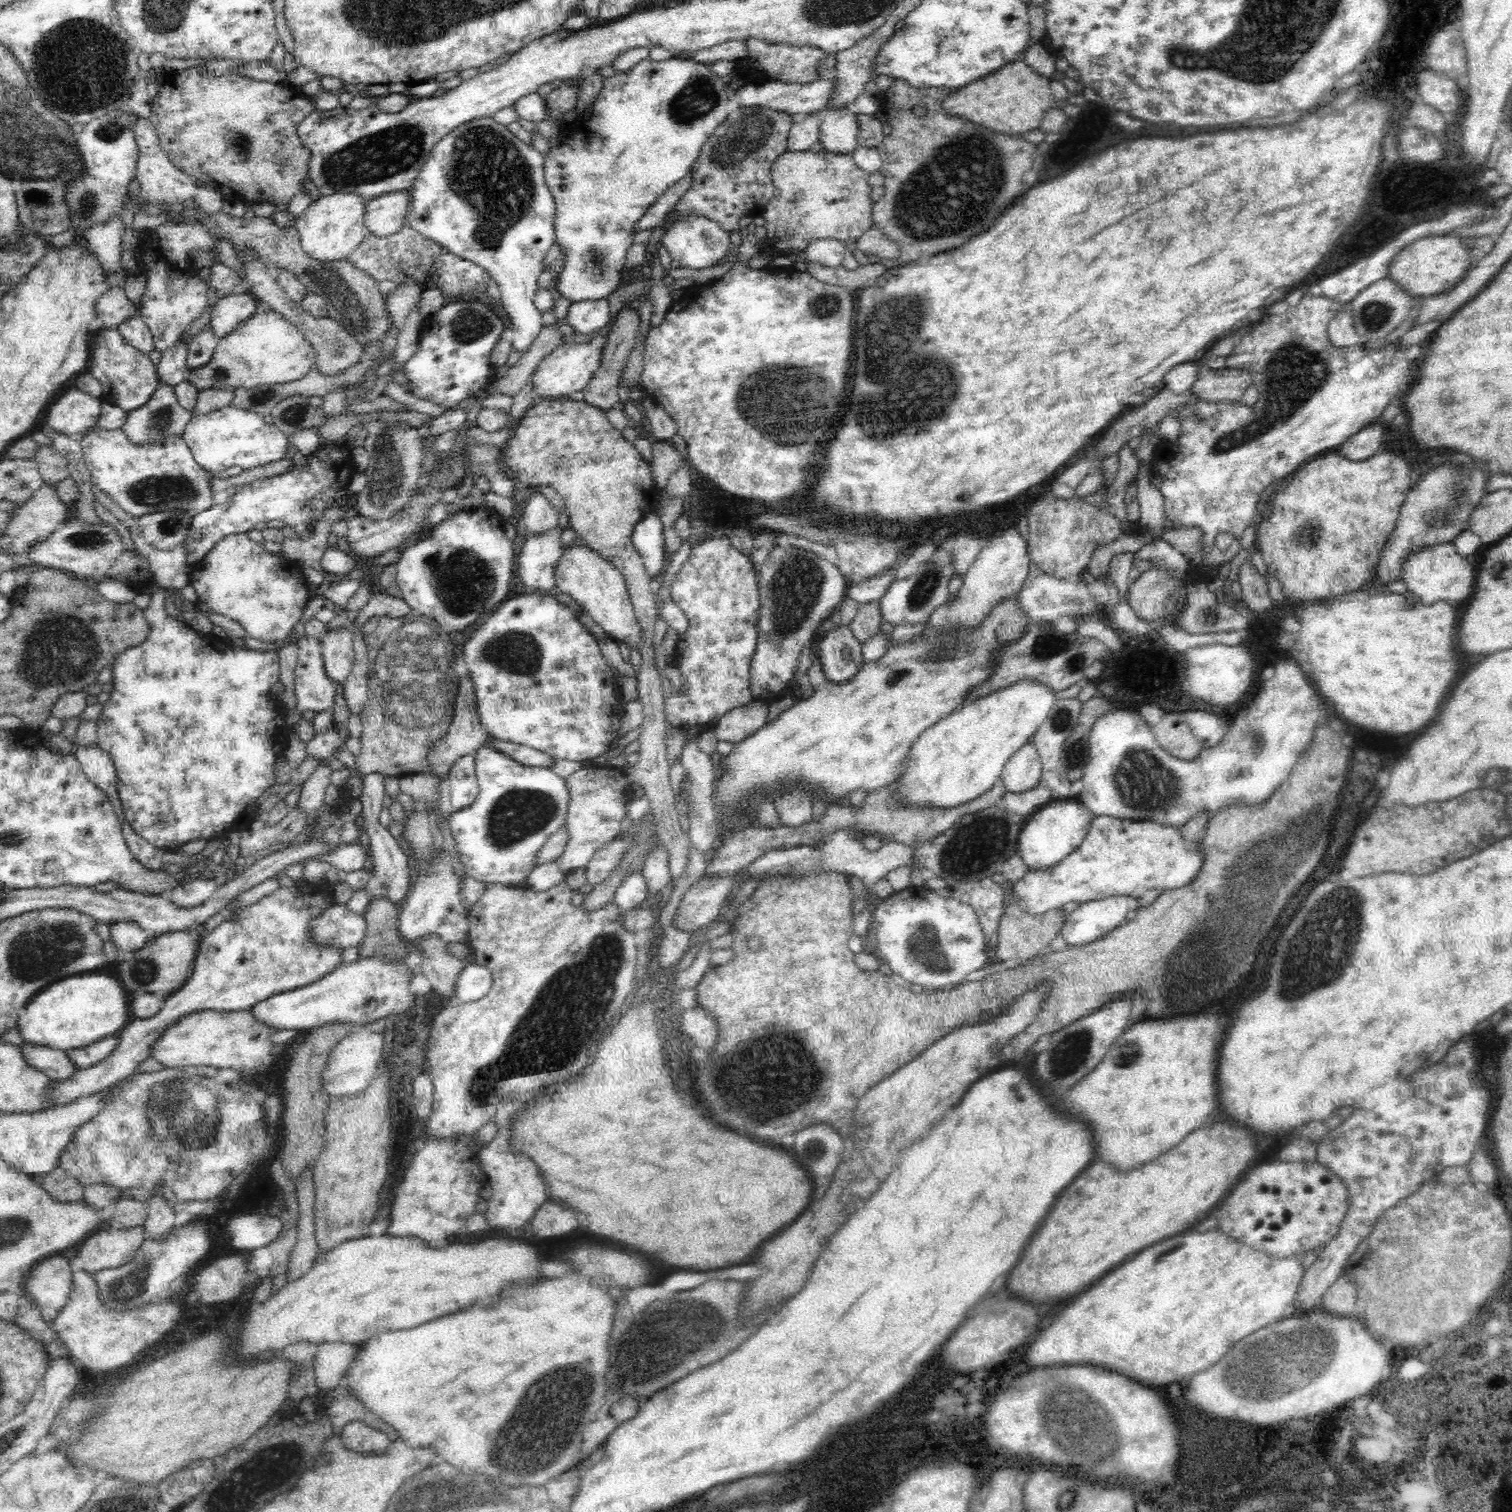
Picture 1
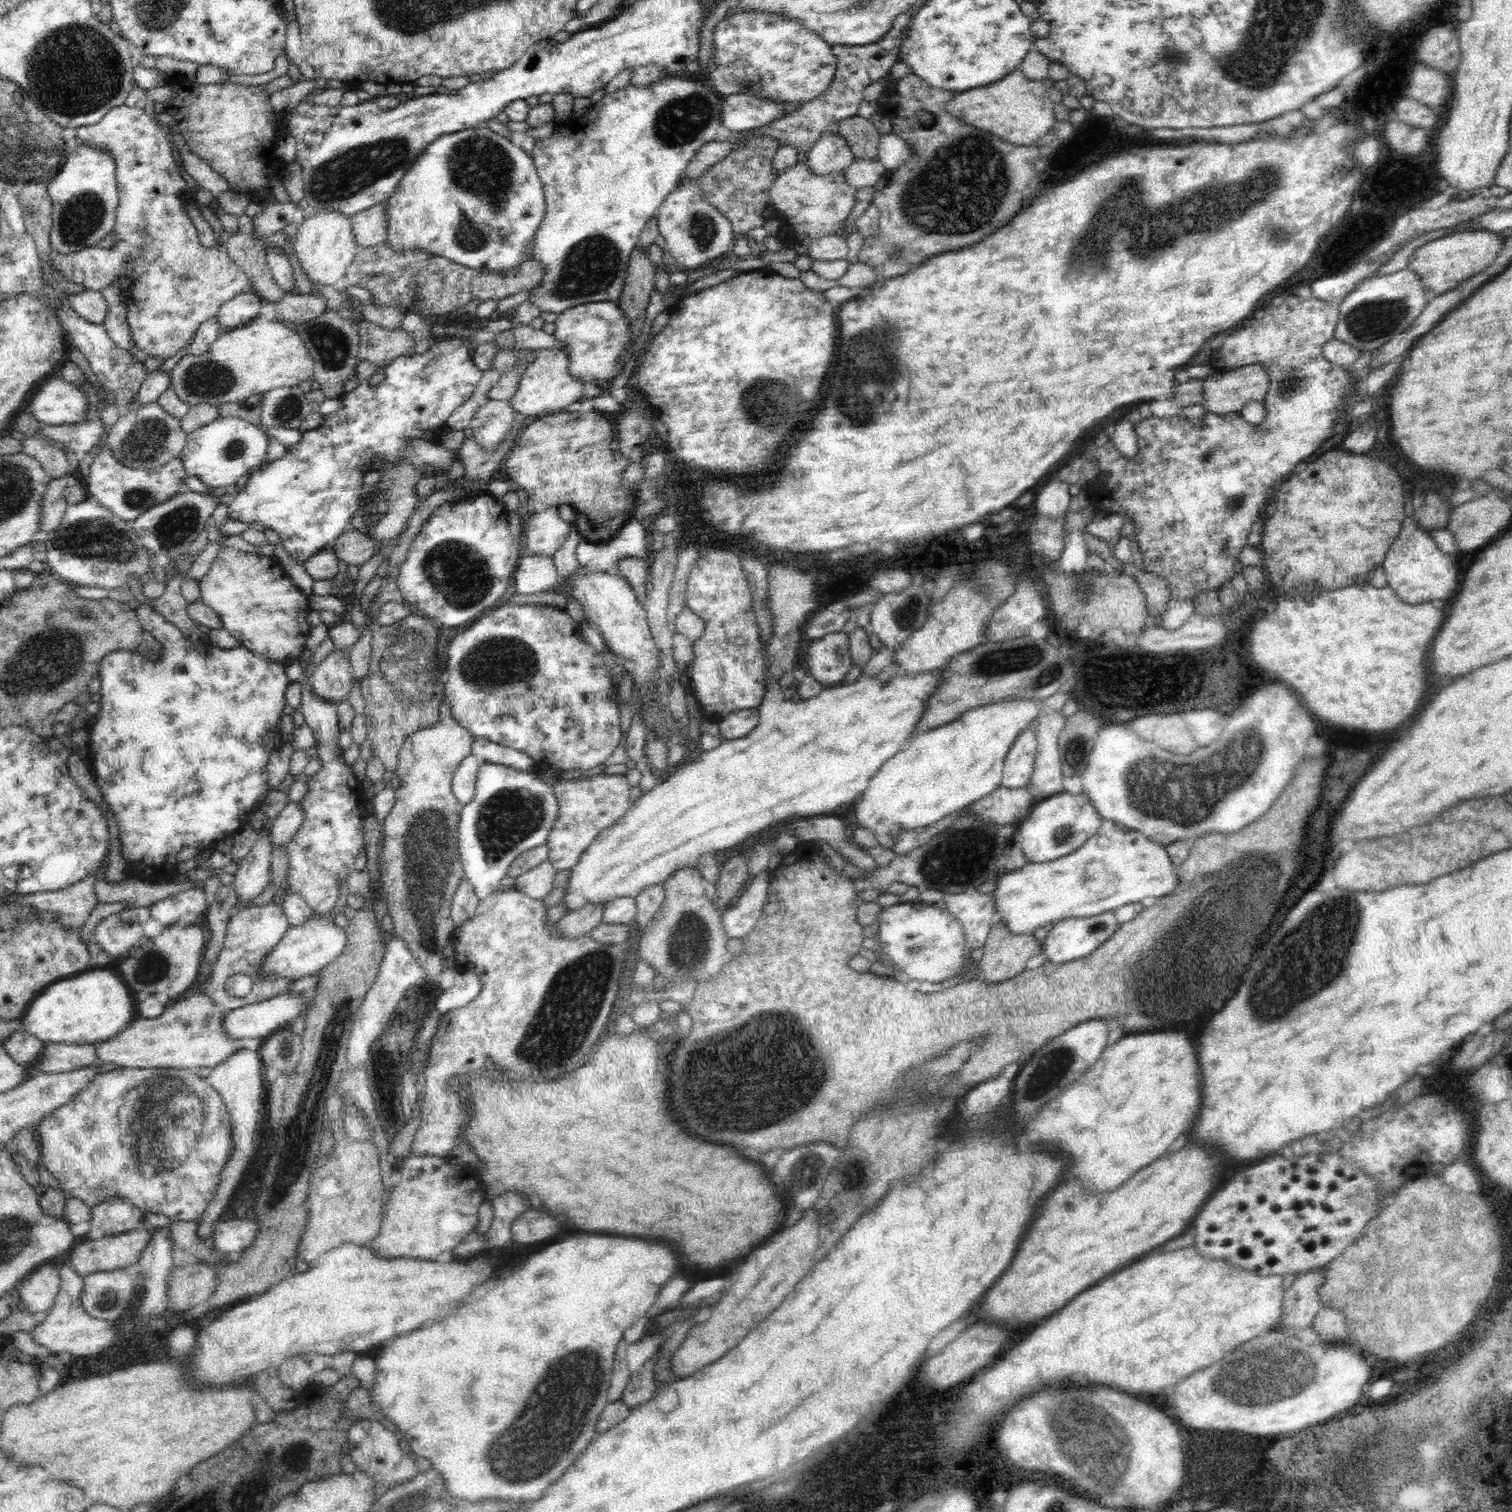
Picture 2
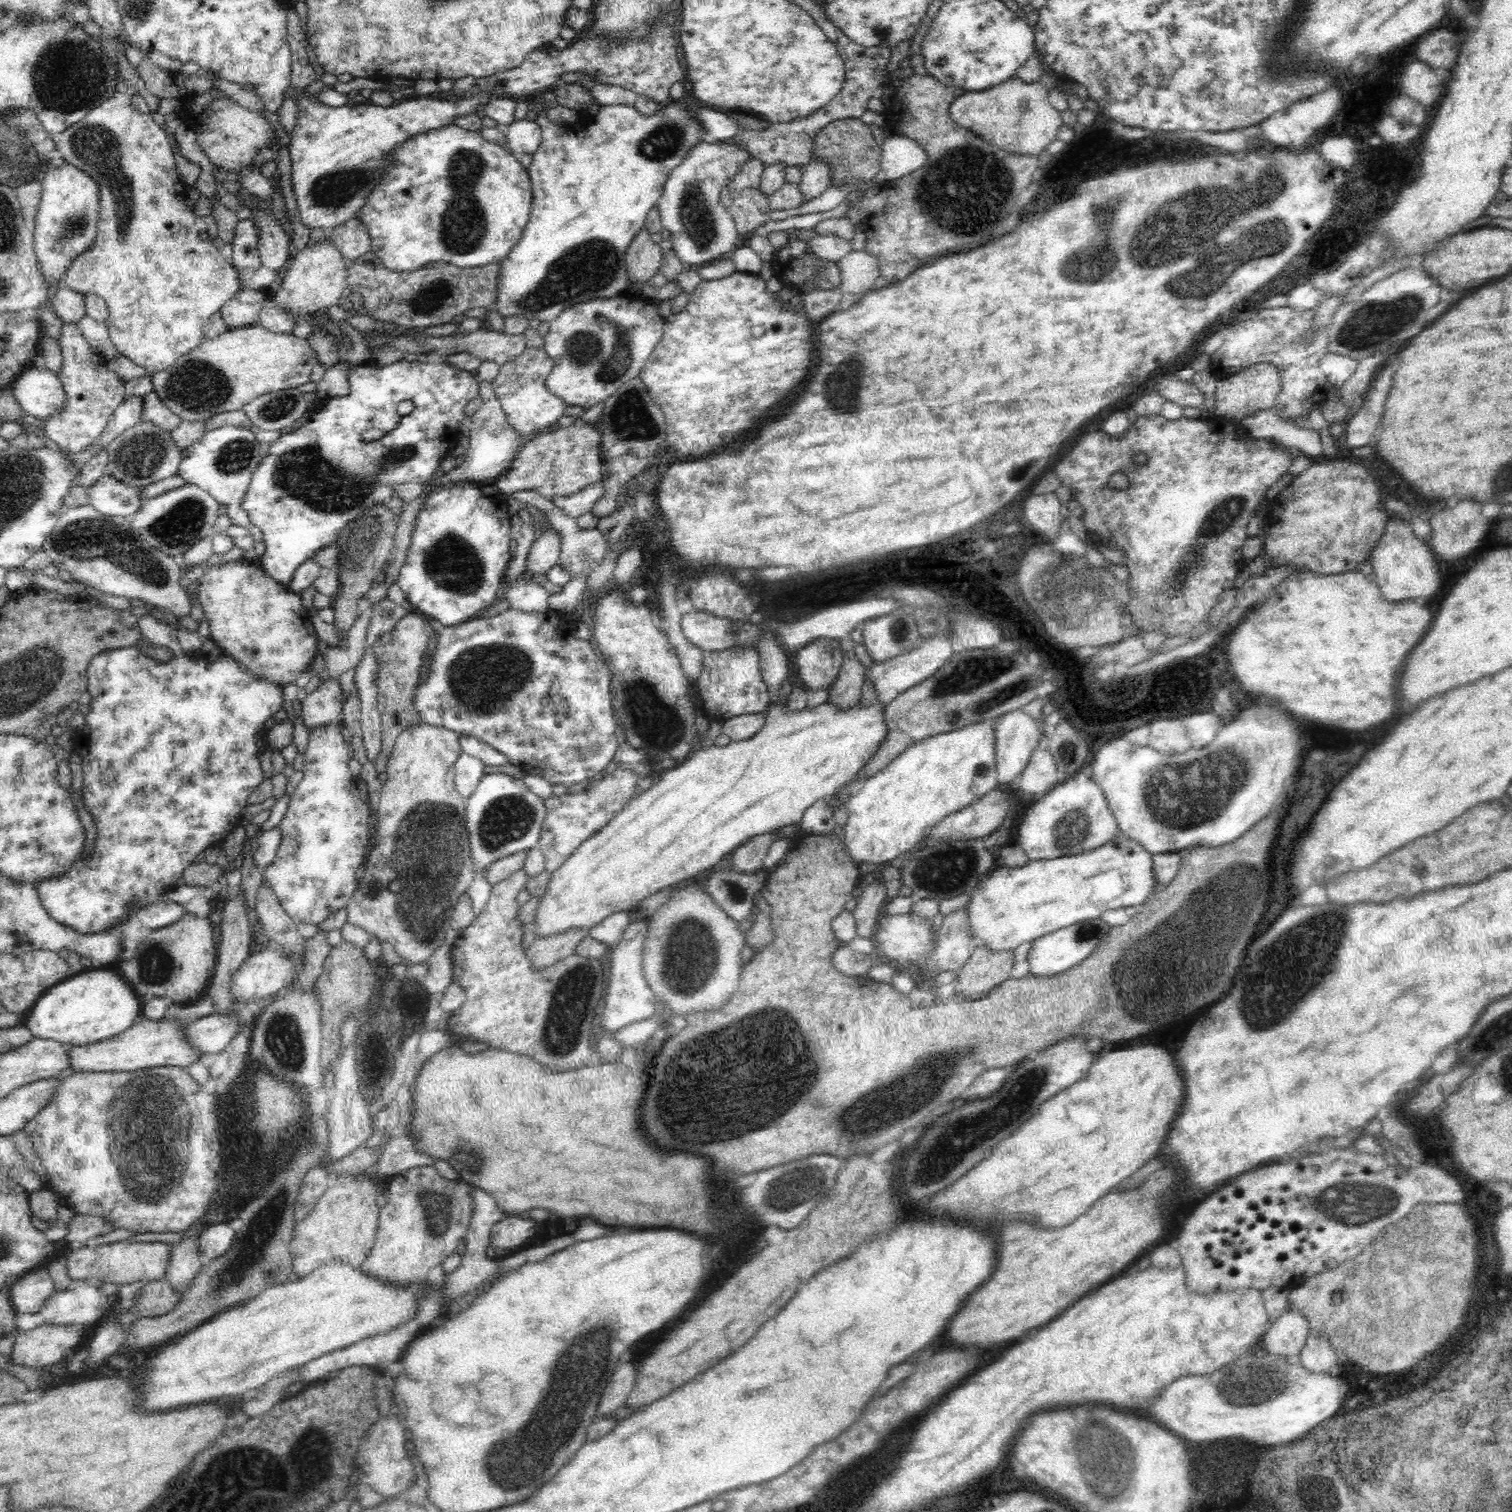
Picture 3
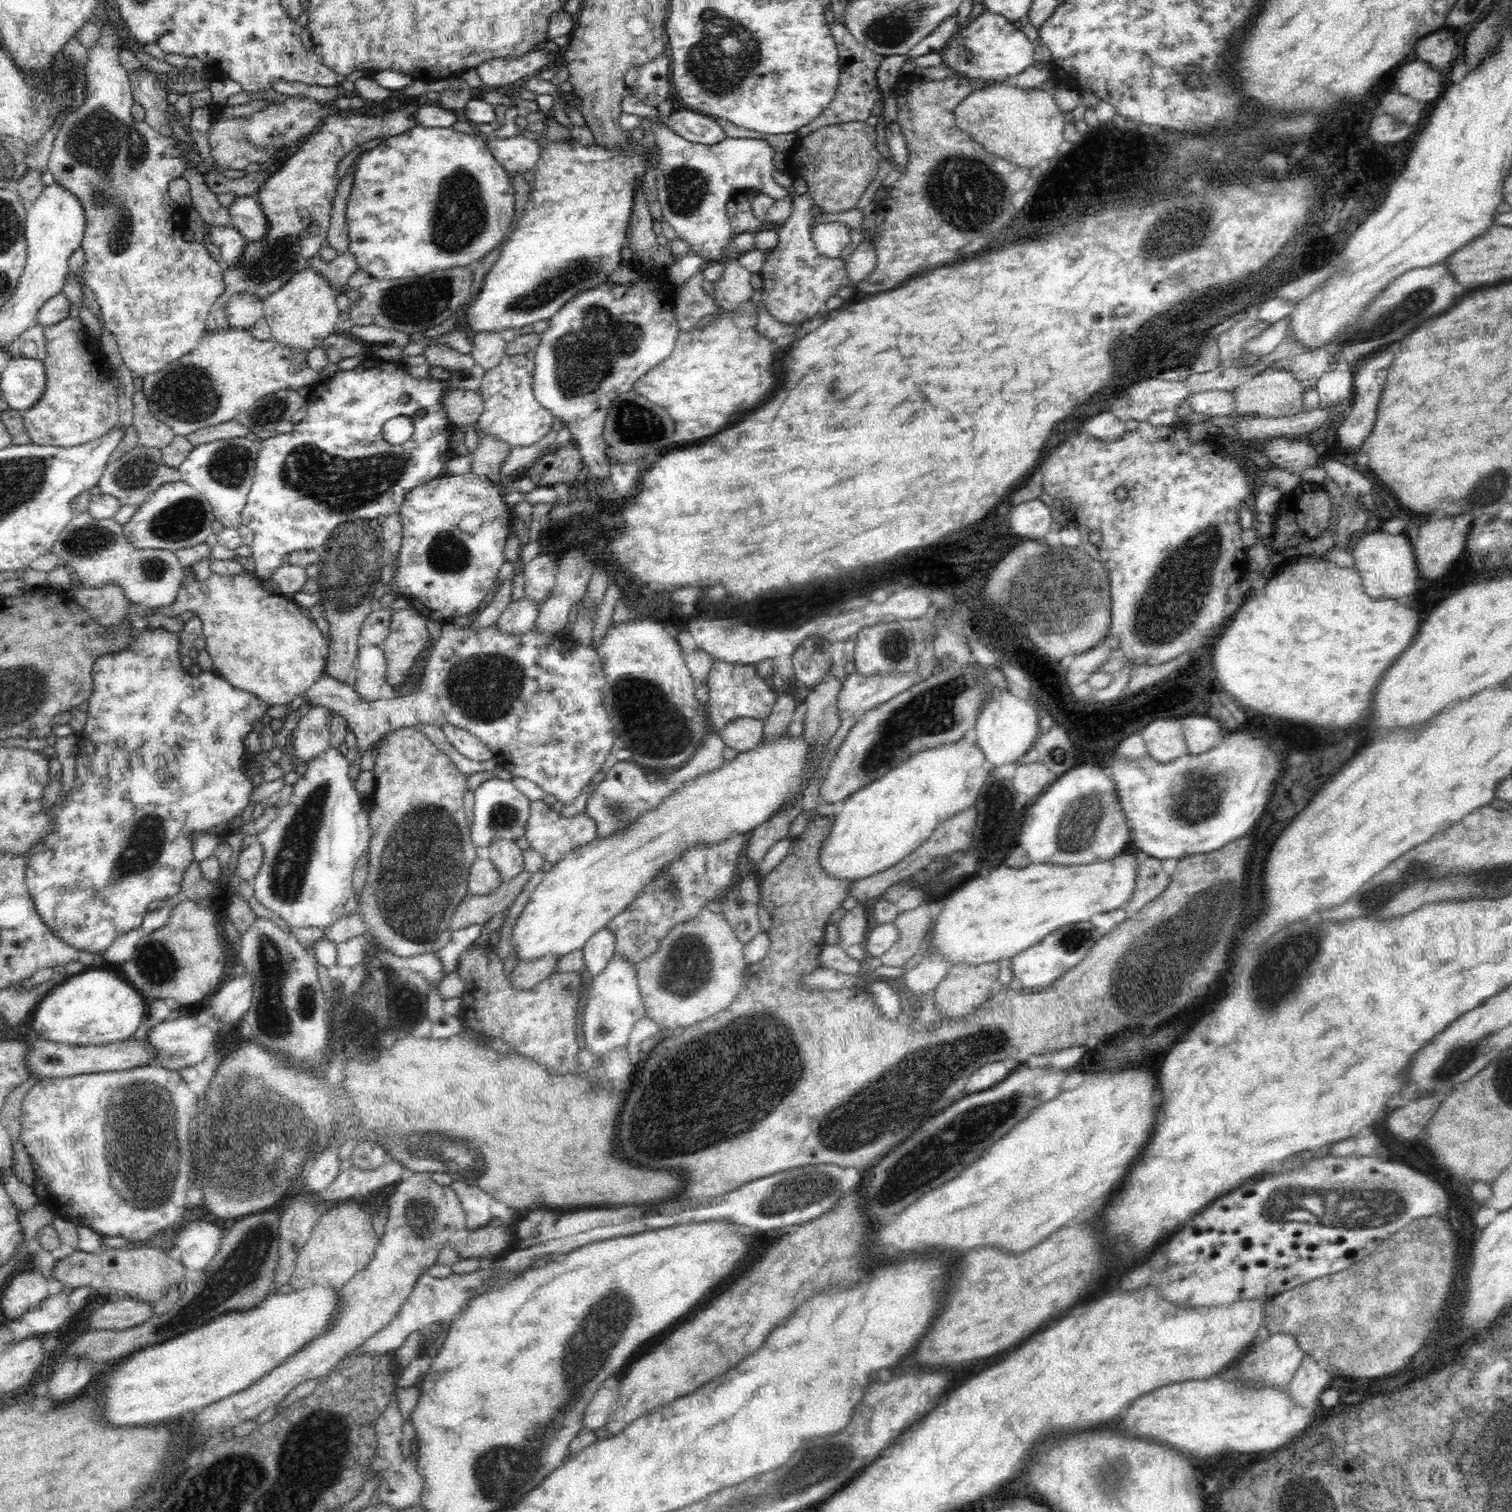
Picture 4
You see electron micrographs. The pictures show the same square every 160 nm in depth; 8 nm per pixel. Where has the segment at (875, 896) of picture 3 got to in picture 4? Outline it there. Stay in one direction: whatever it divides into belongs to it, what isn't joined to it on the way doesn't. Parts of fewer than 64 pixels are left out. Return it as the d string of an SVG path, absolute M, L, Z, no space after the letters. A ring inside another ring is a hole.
M858 904L850 911L846 911L842 919L837 922L840 947L854 946L865 942L868 933L868 916L866 906Z

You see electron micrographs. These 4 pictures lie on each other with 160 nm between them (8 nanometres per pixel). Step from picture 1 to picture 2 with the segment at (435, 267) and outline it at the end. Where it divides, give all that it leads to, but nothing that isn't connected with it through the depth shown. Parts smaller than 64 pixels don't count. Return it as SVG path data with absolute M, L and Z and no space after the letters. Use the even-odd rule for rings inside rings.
M387 242L372 247L360 247L355 260L348 266L345 278L351 285L370 290L372 304L401 304L405 312L418 312L426 320L438 320L465 307L470 300L501 300L521 290L531 290L542 280L545 270L538 261L527 261L507 273L488 269L474 270L424 251L400 253L392 251Z

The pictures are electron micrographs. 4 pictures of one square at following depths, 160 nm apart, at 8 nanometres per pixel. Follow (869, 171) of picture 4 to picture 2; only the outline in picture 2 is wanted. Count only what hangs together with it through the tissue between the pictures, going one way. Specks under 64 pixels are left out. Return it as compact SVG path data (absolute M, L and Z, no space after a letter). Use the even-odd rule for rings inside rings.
M850 116L840 120L833 129L848 143L854 160L878 157L881 135L870 119Z

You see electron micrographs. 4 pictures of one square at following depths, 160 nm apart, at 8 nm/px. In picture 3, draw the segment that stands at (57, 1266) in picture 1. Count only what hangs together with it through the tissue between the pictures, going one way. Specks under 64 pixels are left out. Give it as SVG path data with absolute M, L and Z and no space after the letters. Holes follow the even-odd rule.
M46 1269L26 1273L9 1287L11 1305L17 1314L36 1314L52 1294L55 1284Z

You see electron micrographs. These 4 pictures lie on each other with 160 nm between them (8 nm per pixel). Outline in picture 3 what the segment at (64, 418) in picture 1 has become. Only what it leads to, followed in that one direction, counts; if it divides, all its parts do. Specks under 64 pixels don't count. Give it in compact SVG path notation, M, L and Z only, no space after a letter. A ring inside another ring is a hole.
M33 364L17 374L10 390L23 412L38 419L50 418L62 410L63 402L66 402L64 386L58 375Z

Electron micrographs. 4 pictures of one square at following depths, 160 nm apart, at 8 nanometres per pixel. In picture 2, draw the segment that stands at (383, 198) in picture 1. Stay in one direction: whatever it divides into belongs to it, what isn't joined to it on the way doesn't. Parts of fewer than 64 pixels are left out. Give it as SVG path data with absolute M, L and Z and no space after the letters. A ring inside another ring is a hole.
M383 203L353 214L351 231L358 248L384 244L387 237L387 216Z

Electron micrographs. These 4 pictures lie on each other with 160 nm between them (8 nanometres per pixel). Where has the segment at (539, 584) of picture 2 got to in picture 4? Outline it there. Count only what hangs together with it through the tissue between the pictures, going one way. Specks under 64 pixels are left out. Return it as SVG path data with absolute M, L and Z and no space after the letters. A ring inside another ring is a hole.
M523 598L519 602L511 602L498 618L496 627L500 633L512 637L524 635L533 628L539 614L540 605L534 605L532 601Z

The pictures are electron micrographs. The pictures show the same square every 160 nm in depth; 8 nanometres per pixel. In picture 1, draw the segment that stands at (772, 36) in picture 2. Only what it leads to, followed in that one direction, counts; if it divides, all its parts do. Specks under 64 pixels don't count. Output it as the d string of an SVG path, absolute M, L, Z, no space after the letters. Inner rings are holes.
M749 38L746 56L737 60L738 72L747 83L752 82L787 82L788 84L808 84L823 78L818 73L818 64L826 58L827 52L810 45L792 46L786 43L768 43L762 39Z

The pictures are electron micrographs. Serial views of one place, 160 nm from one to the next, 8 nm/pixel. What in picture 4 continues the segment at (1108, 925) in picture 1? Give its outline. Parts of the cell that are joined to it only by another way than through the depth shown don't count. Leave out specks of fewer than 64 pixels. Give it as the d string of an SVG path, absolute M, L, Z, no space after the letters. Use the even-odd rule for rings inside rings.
M1090 921L1075 922L1054 930L1038 944L1027 948L1011 958L1012 976L1022 984L1022 990L1032 992L1052 984L1059 976L1074 968L1102 936L1098 928Z

